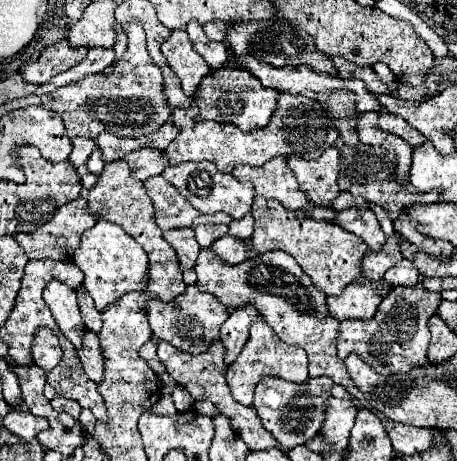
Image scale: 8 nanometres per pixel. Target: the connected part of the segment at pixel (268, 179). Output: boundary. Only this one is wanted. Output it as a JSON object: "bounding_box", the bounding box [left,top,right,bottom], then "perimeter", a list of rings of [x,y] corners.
{"bounding_box":[232,157,336,221],"perimeter":[[[274,157],[262,167],[236,165],[232,175],[238,181],[250,181],[254,185],[254,193],[264,199],[280,201],[288,211],[298,217],[312,217],[320,221],[334,221],[336,211],[328,207],[316,207],[308,201],[304,191],[298,187],[294,173],[288,169],[284,157]]]}

